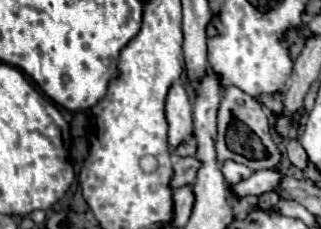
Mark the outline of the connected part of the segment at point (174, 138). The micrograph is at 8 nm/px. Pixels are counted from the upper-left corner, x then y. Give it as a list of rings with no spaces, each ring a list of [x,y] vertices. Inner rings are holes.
[[[174,84],[166,98],[166,118],[168,118],[168,142],[172,148],[194,138],[194,118],[192,104],[184,86]]]

